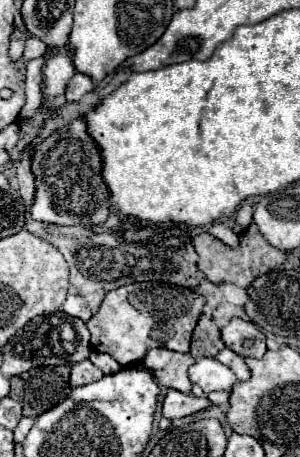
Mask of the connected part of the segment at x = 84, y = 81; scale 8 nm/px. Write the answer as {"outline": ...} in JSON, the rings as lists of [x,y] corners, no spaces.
{"outline":[[[74,74],[74,78],[68,82],[68,90],[66,90],[66,98],[68,102],[78,102],[84,94],[92,92],[94,90],[94,80],[86,74]]]}

